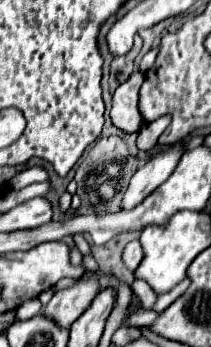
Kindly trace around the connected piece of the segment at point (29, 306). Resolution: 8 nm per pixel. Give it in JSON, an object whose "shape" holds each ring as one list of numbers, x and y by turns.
{"shape":[[39,299,25,301,25,303,17,309,17,319,29,319,29,317,35,317,37,313,39,313]]}

